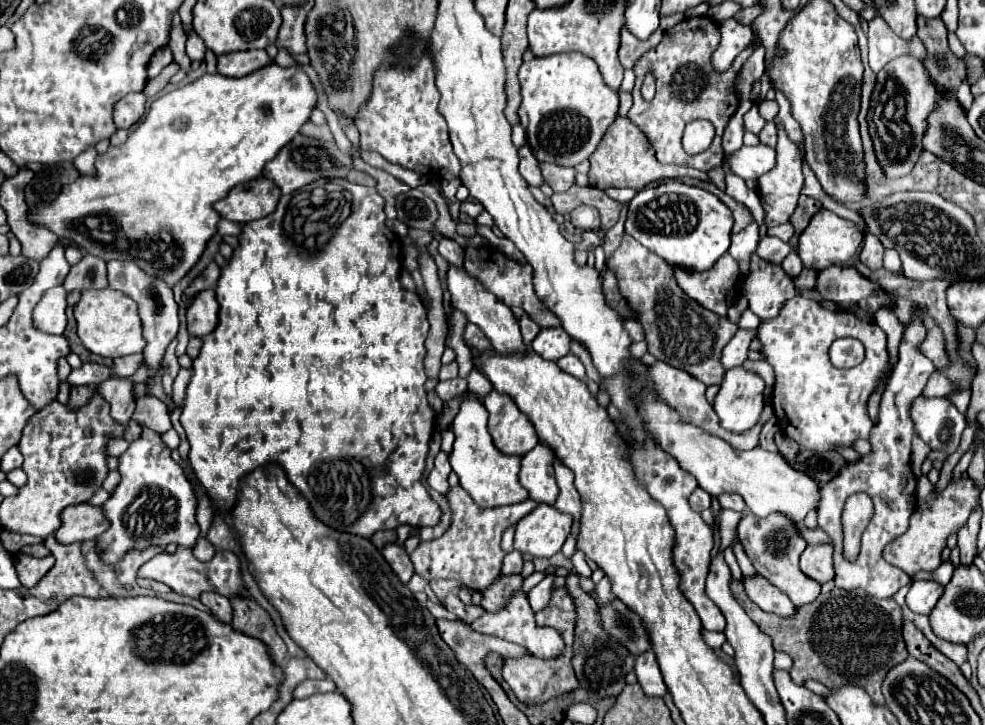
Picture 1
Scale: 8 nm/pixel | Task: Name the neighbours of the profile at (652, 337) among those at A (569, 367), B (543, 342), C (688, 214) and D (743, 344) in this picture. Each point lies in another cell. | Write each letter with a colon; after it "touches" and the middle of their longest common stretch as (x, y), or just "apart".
A: apart
B: apart
C: touches (649, 249)
D: touches (723, 348)

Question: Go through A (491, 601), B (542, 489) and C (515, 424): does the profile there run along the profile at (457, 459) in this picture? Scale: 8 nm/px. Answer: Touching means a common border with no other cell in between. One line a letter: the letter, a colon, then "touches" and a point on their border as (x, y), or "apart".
A: apart
B: touches (519, 480)
C: touches (491, 436)

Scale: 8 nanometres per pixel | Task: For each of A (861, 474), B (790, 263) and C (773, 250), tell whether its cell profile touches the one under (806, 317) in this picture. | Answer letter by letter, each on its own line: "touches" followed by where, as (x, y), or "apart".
A: touches (887, 374)
B: apart
C: apart

